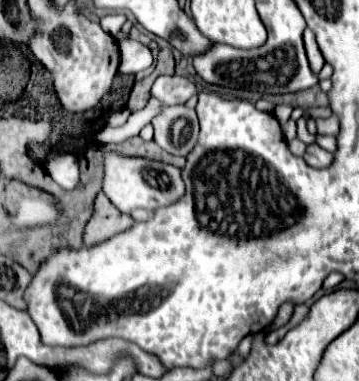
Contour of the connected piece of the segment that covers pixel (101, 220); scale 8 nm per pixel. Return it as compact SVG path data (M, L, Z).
M99 193L95 199L95 211L91 221L87 223L85 229L85 245L87 247L95 247L107 239L111 239L111 235L119 235L119 231L127 231L127 227L135 225L131 215L121 213L109 199L107 195Z

